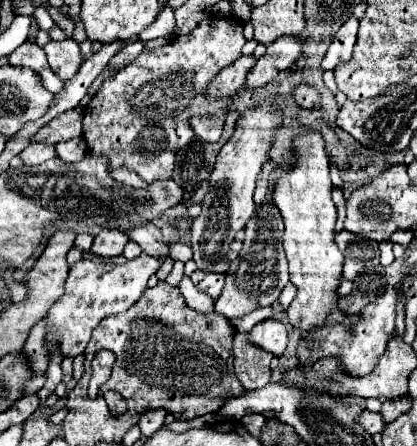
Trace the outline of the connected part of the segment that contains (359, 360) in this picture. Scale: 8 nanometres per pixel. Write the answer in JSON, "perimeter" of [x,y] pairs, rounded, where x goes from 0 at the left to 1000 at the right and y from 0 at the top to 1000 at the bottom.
{"perimeter":[[[930,643],[921,661],[911,661],[897,679],[887,679],[863,706],[830,706],[811,693],[791,702],[782,715],[782,729],[767,733],[763,742],[748,747],[753,756],[753,778],[739,783],[724,765],[715,769],[715,805],[719,814],[748,814],[772,800],[796,800],[811,796],[815,809],[825,814],[825,827],[839,841],[882,841],[916,791],[926,787],[930,760],[945,751],[945,648]]]}

